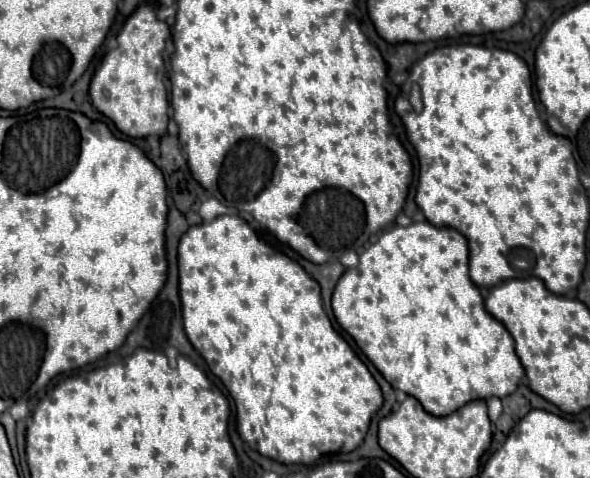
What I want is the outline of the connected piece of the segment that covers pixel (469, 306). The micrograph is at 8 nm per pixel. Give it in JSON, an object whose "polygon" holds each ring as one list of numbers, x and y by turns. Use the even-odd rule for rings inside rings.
{"polygon":[[414,222,410,226,392,226,380,234,380,238,364,250,360,264,348,268,336,282,332,310,340,328,354,338,388,384,414,396,428,414,436,414,438,418,452,414,468,402,486,400,486,396,504,398,516,390,524,376,512,336,502,322,486,312,480,290,468,276,468,244,454,228]]}

